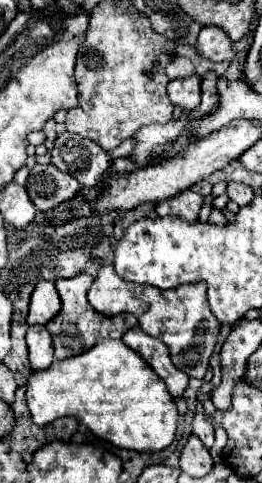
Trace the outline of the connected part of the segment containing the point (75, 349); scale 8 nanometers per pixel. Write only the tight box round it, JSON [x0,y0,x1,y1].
[48,275,138,359]

